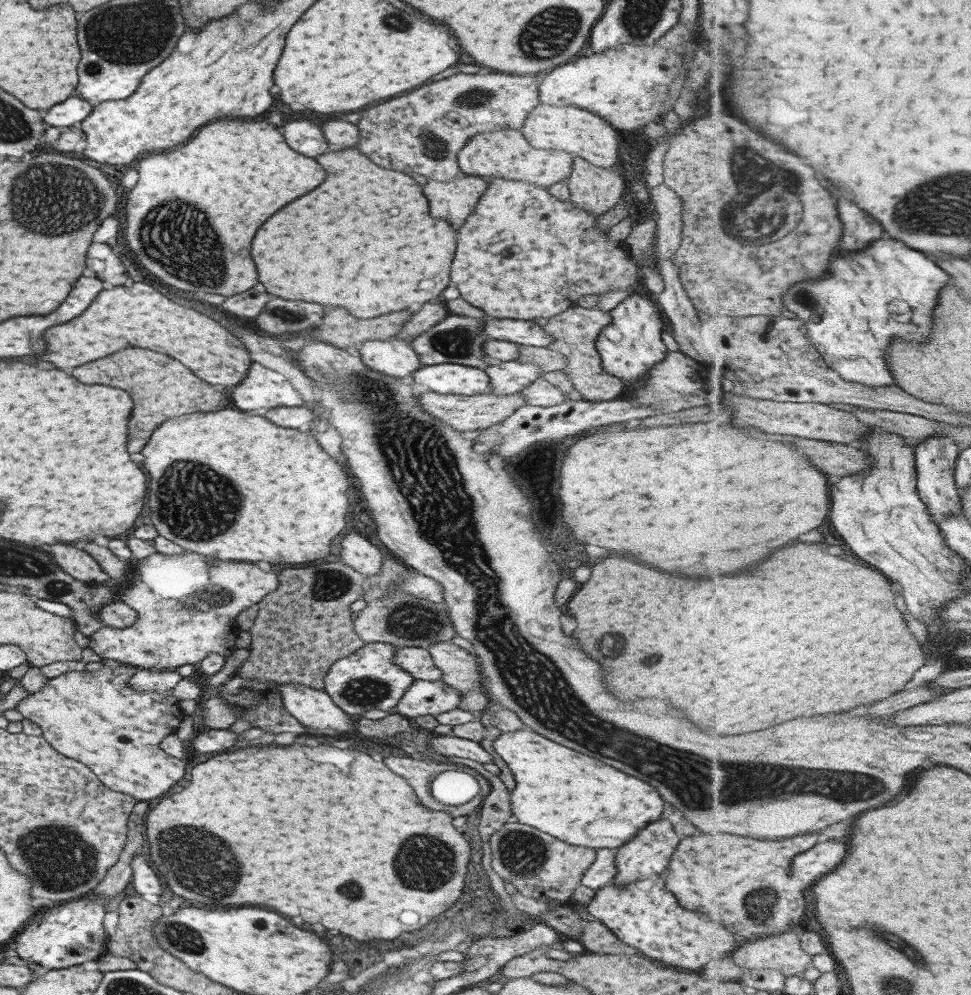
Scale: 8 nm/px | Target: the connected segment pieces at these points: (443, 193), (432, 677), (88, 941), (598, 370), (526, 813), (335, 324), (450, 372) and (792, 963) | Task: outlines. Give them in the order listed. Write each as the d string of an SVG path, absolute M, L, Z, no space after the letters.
M459 171L449 182L427 182L423 194L433 218L447 220L455 230L465 223L483 195L488 179Z
M398 647L390 659L395 666L409 673L413 679L433 682L441 680L441 672L432 663L427 648Z
M86 894L79 899L67 901L61 906L47 906L33 916L33 924L25 928L15 940L15 953L24 963L35 962L45 968L60 969L96 960L105 953L107 935L103 933L103 905L105 901Z
M577 305L547 317L545 324L541 326L541 329L552 338L552 343L546 347L566 357L567 362L562 368L563 374L579 392L581 398L589 402L610 401L624 394L624 382L602 369L598 352L593 346L596 336L609 321L608 311L581 308Z
M523 728L513 732L501 732L501 734L497 735L497 738L493 740L491 747L496 754L501 757L501 760L507 764L511 774L513 774L513 782L515 782L515 786L513 786L511 796L509 796L509 802L511 802L510 815L517 818L519 824L533 826L533 828L537 828L539 832L548 834L549 836L566 842L567 844L593 849L607 848L616 850L621 844L624 845L628 840L631 840L631 838L633 838L643 826L647 826L649 822L659 820L659 814L663 812L664 800L659 800L659 794L657 794L649 784L645 784L645 782L641 782L641 780L637 780L637 778L631 778L631 776L627 776L627 774L623 774L623 772L619 772L619 770L615 770L615 768L611 768L611 766L607 766L607 764L603 764L603 762L599 762L599 760L593 760L593 758L583 756L583 754L577 754L577 752L565 748L565 746L559 746L559 744L555 744L555 742L547 740L547 738L543 738L543 736L533 732L529 728Z
M333 308L323 314L320 324L313 330L313 338L341 350L357 349L366 340L381 340L393 337L398 328L413 314L413 309L375 318L351 318L345 310Z
M432 364L429 366L420 366L410 375L414 382L422 384L425 390L432 391L433 393L473 396L490 392L487 375L482 370L471 366L463 366L461 364Z
M789 930L781 934L767 935L749 943L742 943L732 954L735 962L745 969L771 968L781 971L786 977L802 975L805 970L813 966L813 956L803 950L800 939L800 930Z

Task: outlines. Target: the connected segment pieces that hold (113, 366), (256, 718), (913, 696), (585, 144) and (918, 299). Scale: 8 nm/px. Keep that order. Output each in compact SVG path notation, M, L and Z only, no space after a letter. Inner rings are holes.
M125 348L119 350L111 356L99 358L95 362L83 364L79 368L71 370L73 378L83 382L83 384L103 384L103 386L113 386L125 390L131 400L133 408L127 424L127 452L139 452L149 434L165 420L187 414L187 412L215 412L222 410L230 403L222 393L219 386L207 384L199 378L195 378L185 366L175 362L173 358L167 358L163 354L155 354L151 350L141 350L141 348Z
M234 674L233 677L231 676L224 684L215 689L217 692L215 698L220 698L227 705L237 708L238 715L235 715L235 718L246 720L255 728L261 728L273 734L279 734L279 732L301 734L303 732L302 724L283 709L277 688L278 686L274 683L269 684L253 679L243 679Z
M927 682L919 687L903 690L899 694L894 694L891 698L887 698L885 702L877 704L877 712L875 712L875 704L869 708L869 716L887 716L891 714L891 710L905 710L927 703L929 700L937 700L941 695L948 694L953 691L951 688L936 688L931 687ZM885 712L885 714L883 714Z
M539 102L526 116L520 131L533 148L560 150L572 157L579 156L589 164L602 168L616 167L619 164L618 131L600 116L576 106L549 106Z
M875 240L865 250L852 253L837 247L834 255L829 276L796 282L787 291L784 302L807 323L810 341L844 379L877 388L891 386L895 378L885 358L889 344L897 336L909 342L929 340L927 336L933 334L931 314L937 306L935 300L939 298L939 290L947 286L953 276L901 240ZM891 310L897 310L895 318ZM901 310L913 310L913 318L905 322L907 318Z

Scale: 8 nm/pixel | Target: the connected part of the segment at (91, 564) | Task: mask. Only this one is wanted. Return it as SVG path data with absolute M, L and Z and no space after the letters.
M55 544L49 546L49 552L53 554L57 566L75 580L85 583L109 581L96 560L93 560L89 554L85 554L83 550L75 550L65 544Z

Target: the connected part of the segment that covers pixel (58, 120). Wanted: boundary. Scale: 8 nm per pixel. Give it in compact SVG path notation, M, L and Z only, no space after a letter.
M67 98L59 104L54 104L47 109L47 113L43 116L45 126L68 127L75 123L80 123L91 112L91 106L82 98Z

